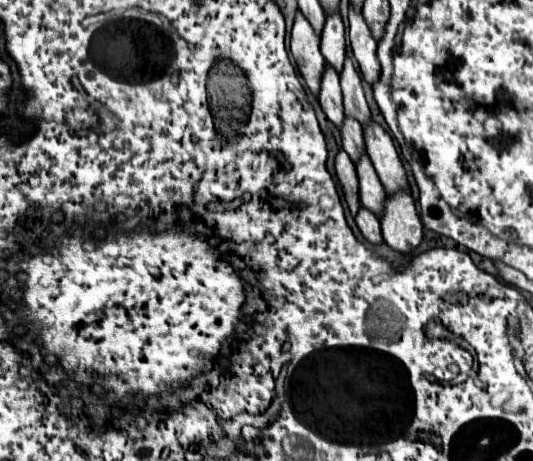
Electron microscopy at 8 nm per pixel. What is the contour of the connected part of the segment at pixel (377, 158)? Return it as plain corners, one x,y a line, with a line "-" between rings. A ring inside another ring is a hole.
371,121
365,127
365,143
367,143
367,155
371,157
371,163
385,187
387,193
397,193
399,189
409,189
407,173
403,167
403,161
393,145
391,135

